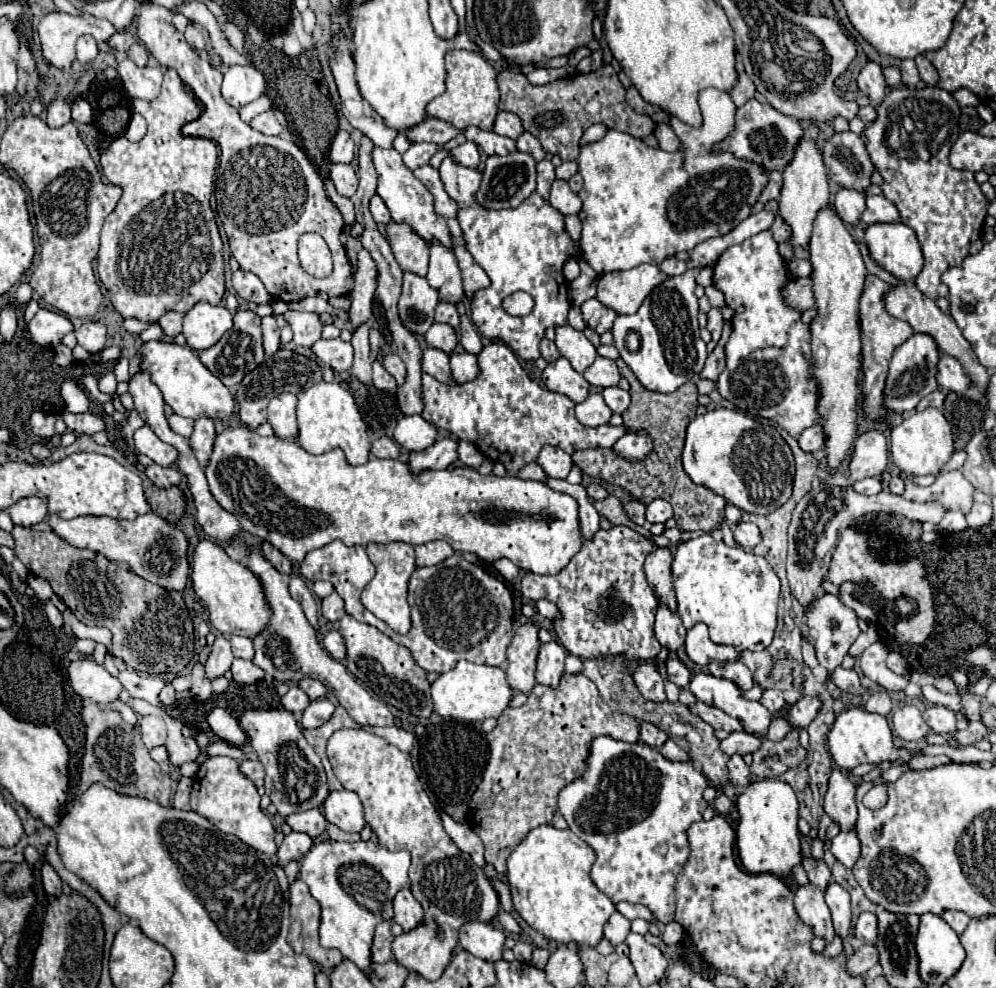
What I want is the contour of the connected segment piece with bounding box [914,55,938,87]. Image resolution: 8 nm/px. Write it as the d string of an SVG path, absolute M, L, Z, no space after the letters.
M918 55L916 59L916 65L918 65L918 71L920 71L920 79L926 83L926 85L936 85L938 83L938 71L934 69L934 65L924 57L924 55Z

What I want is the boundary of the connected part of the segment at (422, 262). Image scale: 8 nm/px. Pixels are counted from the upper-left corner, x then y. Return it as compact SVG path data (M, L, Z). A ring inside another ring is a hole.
M388 221L386 223L386 237L392 247L392 253L398 265L404 271L412 271L418 275L426 275L428 271L428 245L418 237L410 225Z

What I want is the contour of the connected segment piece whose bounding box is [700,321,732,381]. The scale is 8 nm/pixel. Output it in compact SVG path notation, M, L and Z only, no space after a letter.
M726 321L726 325L724 325L724 331L722 331L722 337L720 337L720 341L718 341L716 349L714 349L714 351L708 355L708 359L706 359L706 365L704 365L702 373L700 373L700 377L702 377L702 379L716 381L716 379L718 379L718 375L724 371L724 367L726 367L724 345L726 345L726 341L728 341L728 337L730 337L730 331L732 331L732 325L730 325L730 321Z

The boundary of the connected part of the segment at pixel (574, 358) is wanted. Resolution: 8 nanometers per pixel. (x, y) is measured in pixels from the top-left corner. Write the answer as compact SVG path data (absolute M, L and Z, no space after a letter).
M568 323L556 327L554 343L578 373L584 373L584 369L590 367L598 355L596 347L586 339L586 335Z

